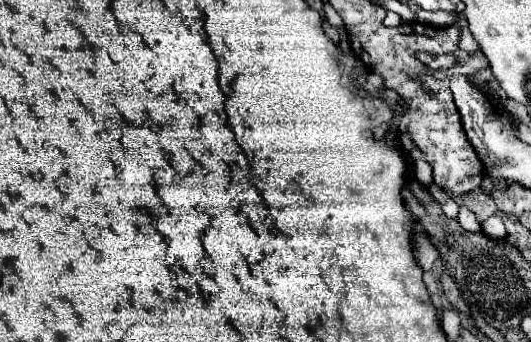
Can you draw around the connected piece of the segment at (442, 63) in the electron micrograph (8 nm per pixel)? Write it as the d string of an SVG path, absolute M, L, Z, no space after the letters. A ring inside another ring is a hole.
M447 56L447 58L423 58L421 60L427 68L431 70L449 70L455 66L455 56Z

